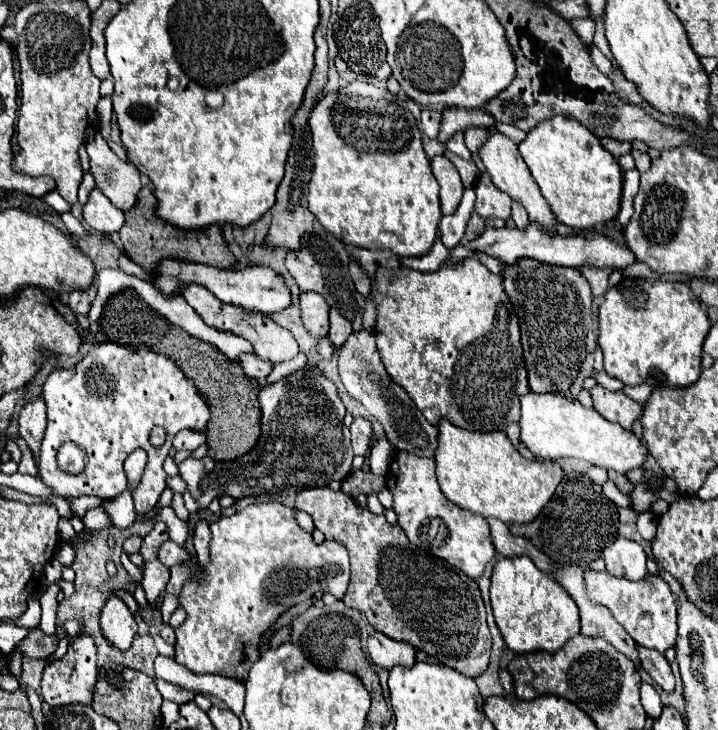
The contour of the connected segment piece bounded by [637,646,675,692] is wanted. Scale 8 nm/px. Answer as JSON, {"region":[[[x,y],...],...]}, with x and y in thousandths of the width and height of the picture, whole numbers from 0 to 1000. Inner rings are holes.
{"region":[[[890,885],[887,890],[890,890],[893,910],[896,910],[898,921],[901,921],[926,948],[940,945],[940,929],[937,929],[937,921],[935,921],[935,912],[932,912],[929,901],[926,901],[921,893],[901,890],[901,888],[893,888],[893,885]]]}

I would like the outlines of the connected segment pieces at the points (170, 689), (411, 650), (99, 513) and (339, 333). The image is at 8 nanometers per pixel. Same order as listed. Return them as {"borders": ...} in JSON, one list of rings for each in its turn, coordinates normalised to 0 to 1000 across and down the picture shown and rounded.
{"borders":[[[[219,929],[219,942],[221,942],[221,948],[224,948],[224,953],[227,953],[230,959],[241,959],[241,962],[247,962],[247,964],[266,962],[269,953],[272,953],[272,948],[258,945],[258,942],[252,942],[252,940],[244,940],[244,937],[235,937],[235,934],[224,932],[224,929]]],[[[522,866],[511,877],[511,893],[519,910],[545,918],[547,912],[575,912],[578,910],[578,885],[567,879],[553,879],[531,866]]],[[[127,696],[118,701],[118,707],[113,710],[116,718],[124,723],[124,726],[138,726],[138,723],[155,723],[157,715],[155,715],[155,707],[146,701],[146,696]]],[[[461,422],[461,452],[458,452],[458,466],[461,466],[469,477],[475,477],[475,474],[481,471],[481,466],[486,463],[489,455],[492,455],[489,441],[486,441],[478,430],[472,430],[469,422]]]]}

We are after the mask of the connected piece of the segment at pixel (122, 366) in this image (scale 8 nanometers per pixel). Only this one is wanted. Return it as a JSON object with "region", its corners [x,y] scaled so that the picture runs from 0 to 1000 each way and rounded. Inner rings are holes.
{"region":[[[143,468],[127,474],[121,488],[113,496],[107,496],[102,504],[77,504],[65,515],[65,523],[60,529],[60,545],[65,551],[65,589],[52,627],[52,644],[54,644],[52,655],[93,685],[118,677],[155,685],[177,671],[177,652],[171,644],[174,627],[185,616],[199,614],[205,619],[205,638],[199,644],[194,666],[182,671],[182,679],[188,685],[188,699],[194,707],[208,701],[219,690],[221,679],[233,666],[230,663],[233,649],[227,647],[227,633],[238,616],[241,597],[258,586],[283,592],[291,578],[291,556],[277,540],[277,532],[266,518],[255,512],[255,507],[238,490],[227,485],[216,485],[210,479],[182,479],[160,468]],[[213,584],[227,584],[233,589],[233,603],[224,614],[213,614],[208,608],[208,592]],[[88,605],[102,605],[118,616],[118,641],[113,649],[96,649],[79,638],[79,619]]]}

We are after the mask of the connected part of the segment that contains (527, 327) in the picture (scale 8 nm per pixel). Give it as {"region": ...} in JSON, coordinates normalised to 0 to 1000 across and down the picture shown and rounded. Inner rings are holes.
{"region":[[[723,356],[714,364],[703,364],[701,395],[723,436],[740,537],[790,537],[806,510],[806,499],[831,474],[823,452],[823,395],[818,384],[801,367]],[[781,416],[787,416],[787,425],[770,425]]]}

